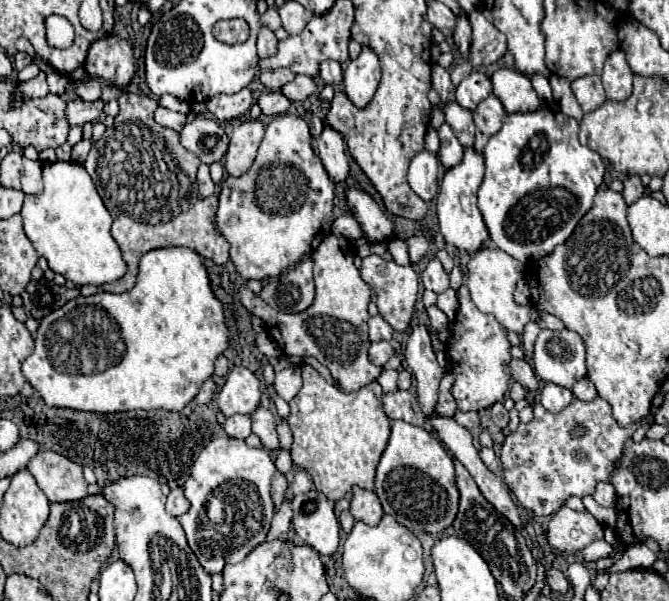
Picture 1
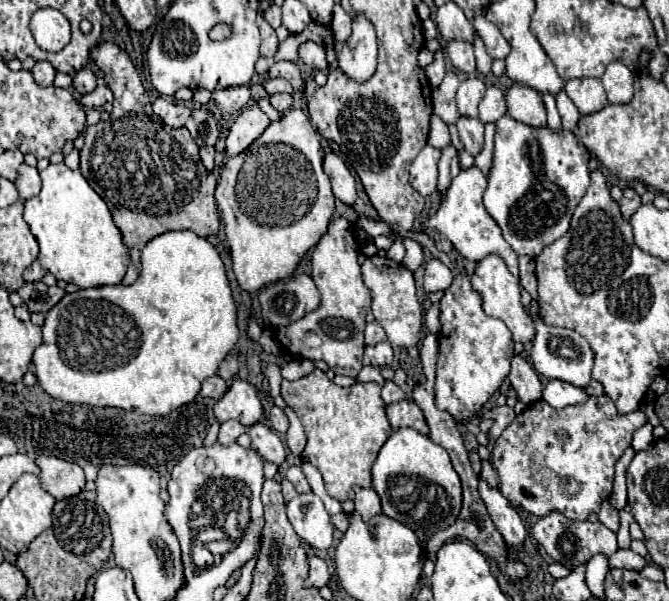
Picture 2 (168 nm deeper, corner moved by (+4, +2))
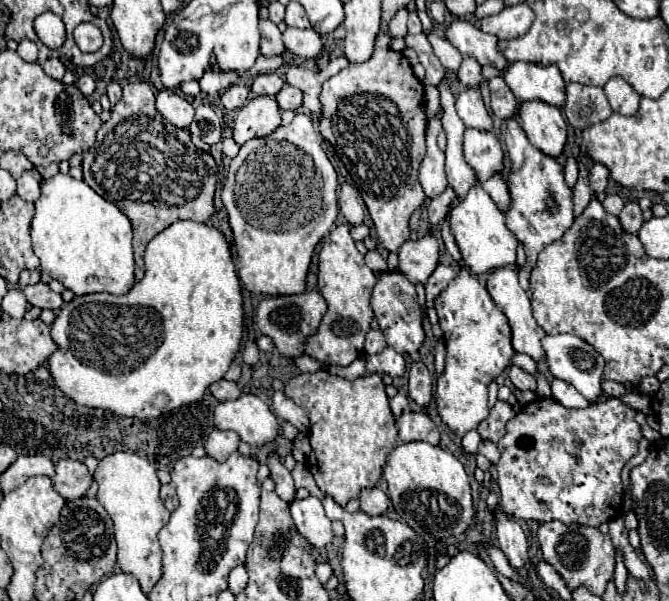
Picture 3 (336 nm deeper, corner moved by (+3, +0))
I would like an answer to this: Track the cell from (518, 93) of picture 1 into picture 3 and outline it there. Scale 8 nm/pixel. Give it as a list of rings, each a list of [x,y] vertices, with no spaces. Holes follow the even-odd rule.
[[[527,100],[519,106],[519,124],[529,142],[549,156],[559,156],[567,140],[567,126],[557,106],[541,100]]]

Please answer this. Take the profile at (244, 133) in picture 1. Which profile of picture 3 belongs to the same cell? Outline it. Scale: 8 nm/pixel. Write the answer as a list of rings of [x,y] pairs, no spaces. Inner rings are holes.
[[[257,96],[249,100],[237,114],[233,124],[233,140],[243,146],[251,138],[269,136],[281,124],[279,106],[273,96]]]

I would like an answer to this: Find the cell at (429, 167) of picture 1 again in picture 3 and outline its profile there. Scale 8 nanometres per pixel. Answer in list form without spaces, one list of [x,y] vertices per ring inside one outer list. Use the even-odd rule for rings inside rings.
[[[437,118],[427,124],[427,154],[419,168],[419,182],[427,198],[435,198],[447,186],[445,176],[445,152],[437,146],[437,134],[441,132],[441,122]]]

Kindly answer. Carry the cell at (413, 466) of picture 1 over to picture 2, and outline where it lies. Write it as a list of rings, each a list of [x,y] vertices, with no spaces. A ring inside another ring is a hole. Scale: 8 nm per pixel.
[[[412,428],[394,430],[392,436],[386,440],[386,444],[380,448],[380,454],[372,466],[372,484],[382,500],[382,512],[412,528],[422,542],[428,540],[432,534],[452,526],[462,508],[462,484],[450,462],[448,452],[440,444],[434,444],[428,436]]]

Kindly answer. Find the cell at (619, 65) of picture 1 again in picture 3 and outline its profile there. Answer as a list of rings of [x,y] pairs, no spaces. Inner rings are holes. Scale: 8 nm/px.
[[[613,76],[603,86],[603,90],[607,94],[607,100],[609,100],[613,112],[619,112],[619,114],[625,114],[625,116],[631,116],[631,114],[637,112],[641,96],[621,76]]]

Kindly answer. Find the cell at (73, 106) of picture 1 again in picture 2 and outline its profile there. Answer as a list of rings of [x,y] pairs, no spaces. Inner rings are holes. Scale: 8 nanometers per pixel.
[[[100,84],[100,86],[96,86],[94,92],[82,96],[80,104],[82,104],[84,108],[100,108],[100,106],[104,106],[108,100],[112,100],[112,90],[110,90],[106,84]]]

